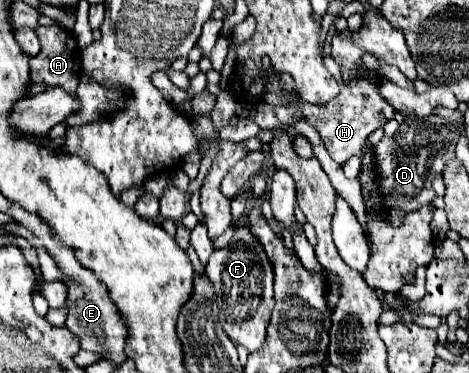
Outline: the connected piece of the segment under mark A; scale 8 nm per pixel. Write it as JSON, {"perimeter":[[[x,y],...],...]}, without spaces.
{"perimeter":[[[39,27],[37,37],[41,41],[41,51],[37,57],[31,57],[31,79],[33,83],[45,83],[47,87],[61,87],[67,93],[75,95],[77,83],[81,77],[81,59],[75,37],[63,27]]]}

